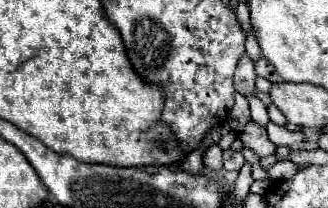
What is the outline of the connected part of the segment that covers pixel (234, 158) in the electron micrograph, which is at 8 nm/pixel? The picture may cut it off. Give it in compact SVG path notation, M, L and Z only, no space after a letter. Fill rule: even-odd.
M225 150L223 152L223 168L225 170L239 170L243 166L243 156L241 152L233 152L233 150Z

